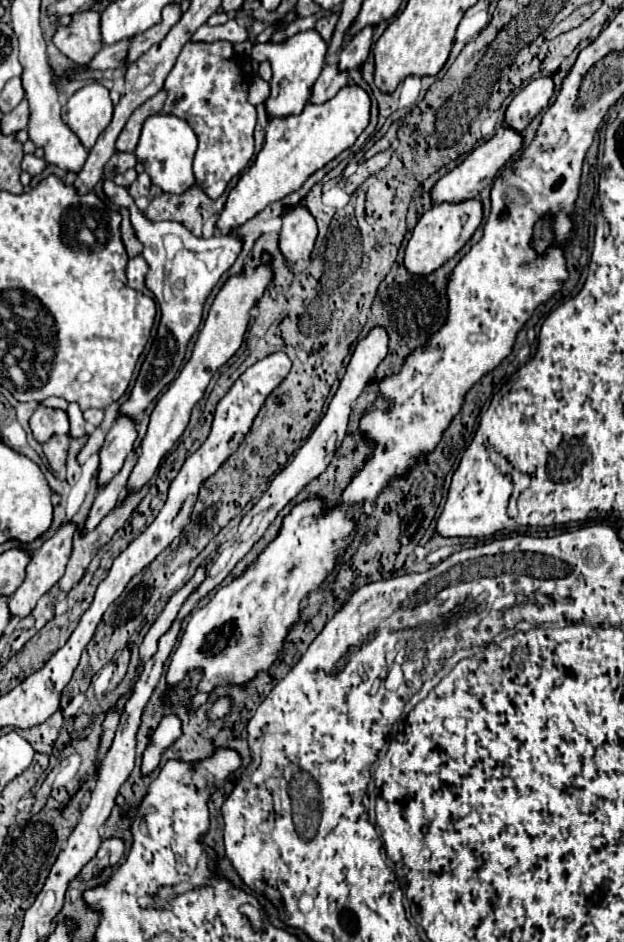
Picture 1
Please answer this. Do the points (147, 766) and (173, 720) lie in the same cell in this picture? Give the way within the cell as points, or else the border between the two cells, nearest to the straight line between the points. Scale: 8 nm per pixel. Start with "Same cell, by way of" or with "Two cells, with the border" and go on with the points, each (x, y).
Same cell, by way of (161, 743)

